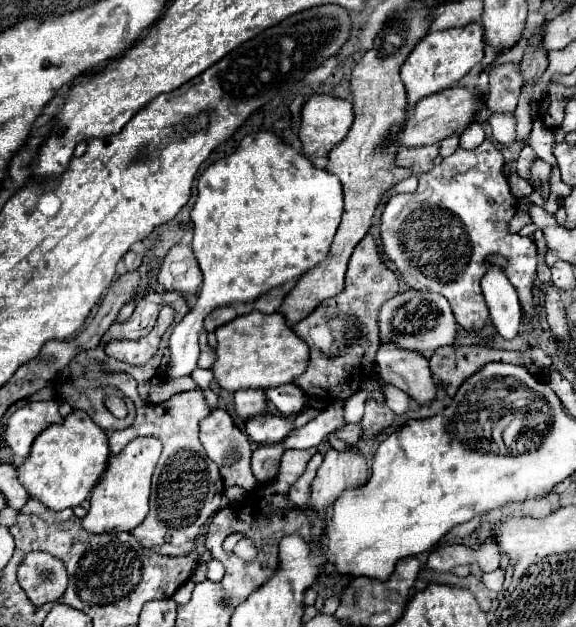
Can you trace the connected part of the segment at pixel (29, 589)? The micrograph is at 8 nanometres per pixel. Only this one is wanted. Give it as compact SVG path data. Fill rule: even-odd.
M31 551L23 557L17 569L17 581L35 609L49 601L57 601L69 583L63 561L43 551ZM41 573L47 573L49 579L45 581Z

